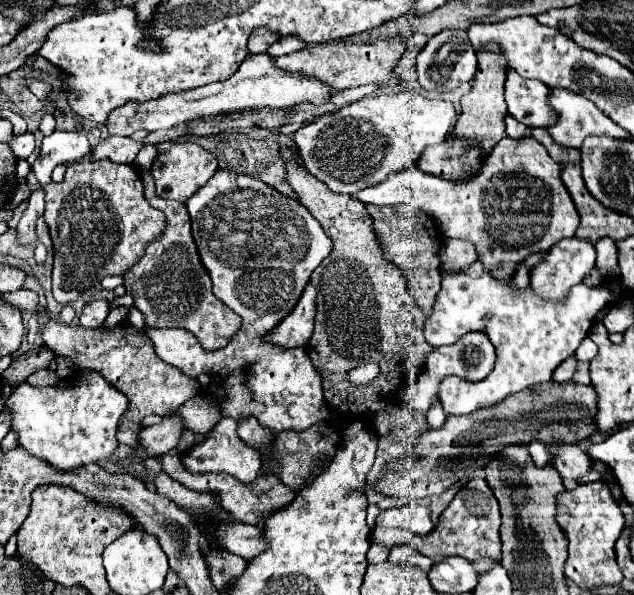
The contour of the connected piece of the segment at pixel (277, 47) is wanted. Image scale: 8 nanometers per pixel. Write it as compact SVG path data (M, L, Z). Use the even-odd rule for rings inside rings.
M290 35L286 37L280 37L269 47L267 52L271 57L279 57L285 54L299 51L306 47L307 43L294 35Z

